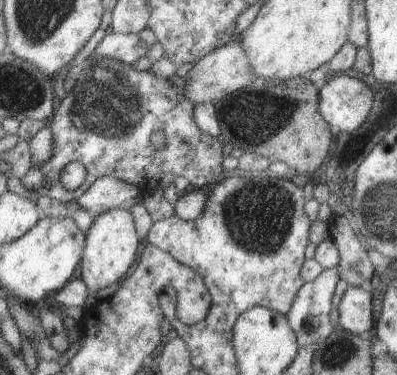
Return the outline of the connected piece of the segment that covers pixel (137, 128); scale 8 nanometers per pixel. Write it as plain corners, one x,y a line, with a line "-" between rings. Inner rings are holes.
89,58
76,70
75,85
63,101
58,101
54,114
49,120
55,141
54,156
42,166
33,166
23,176
27,188
33,188
38,196
47,195
63,203
79,199
100,177
111,176
140,185
145,195
164,191
176,177
186,177
190,188
208,190
228,174
223,169
223,147
215,136
203,133
194,118
195,104
188,100
184,88
177,87
169,78
153,75
151,71
138,71
132,64
111,58
-
153,131
165,134
166,143
163,149
156,151
151,144
-
72,161
79,161
86,169
84,183
74,191
67,191
60,182
61,171

